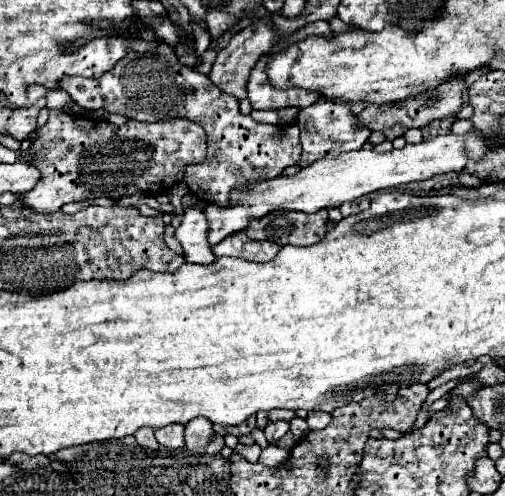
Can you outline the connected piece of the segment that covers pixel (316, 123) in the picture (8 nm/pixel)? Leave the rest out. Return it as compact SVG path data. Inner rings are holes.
M322 97L322 99L316 101L316 105L298 113L296 121L298 121L298 127L300 127L300 141L302 141L302 157L300 157L302 169L312 165L318 159L334 157L334 155L340 155L340 153L360 149L368 141L372 131L358 123L358 117L350 111L350 107L352 105L348 101Z

